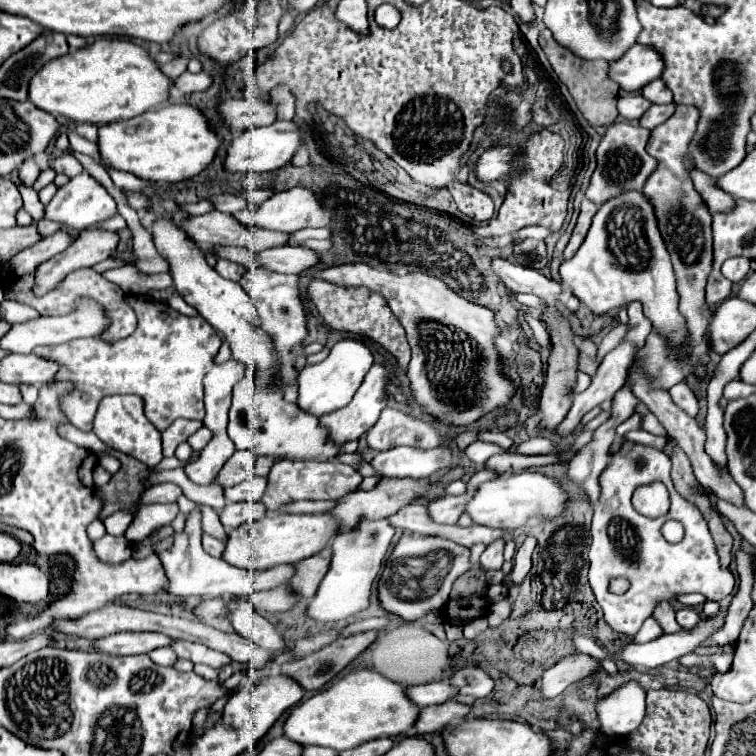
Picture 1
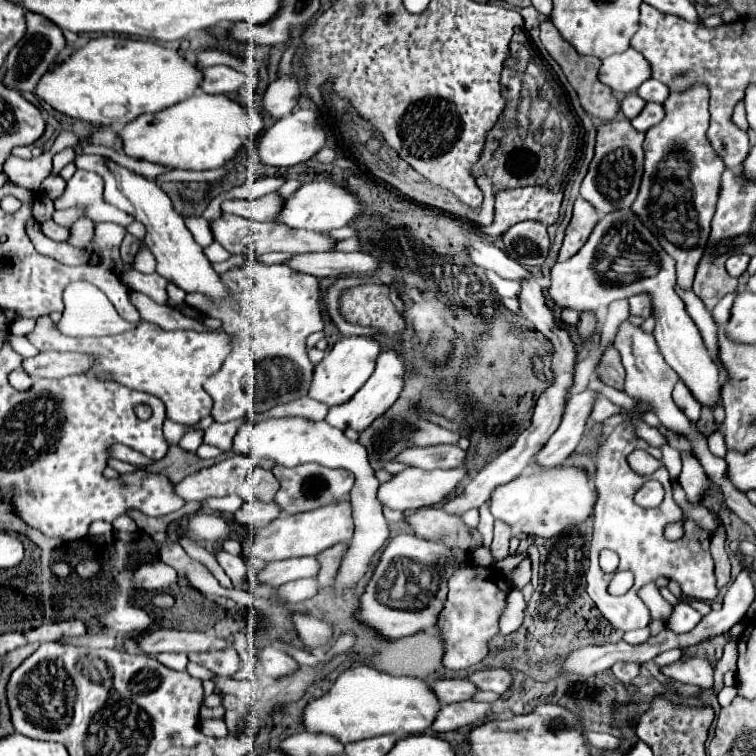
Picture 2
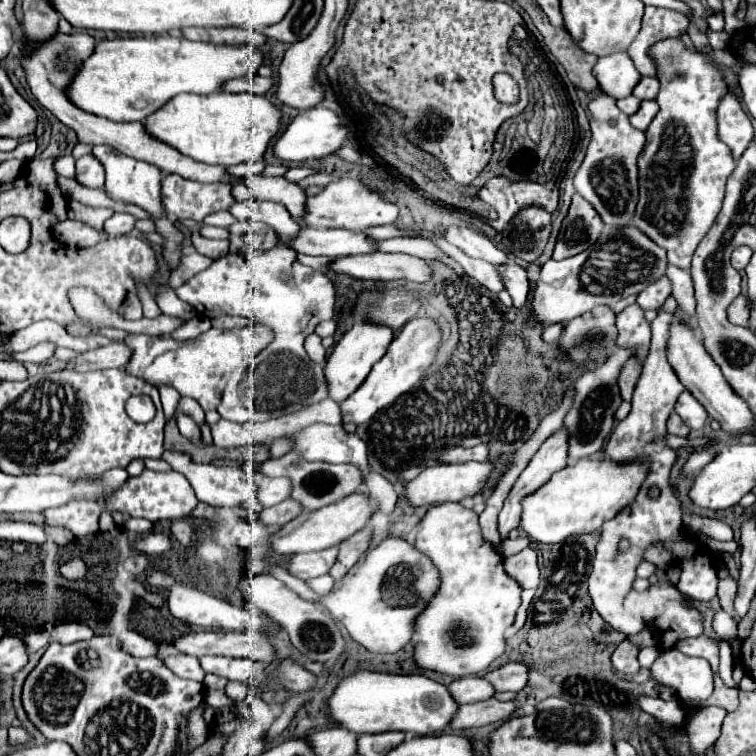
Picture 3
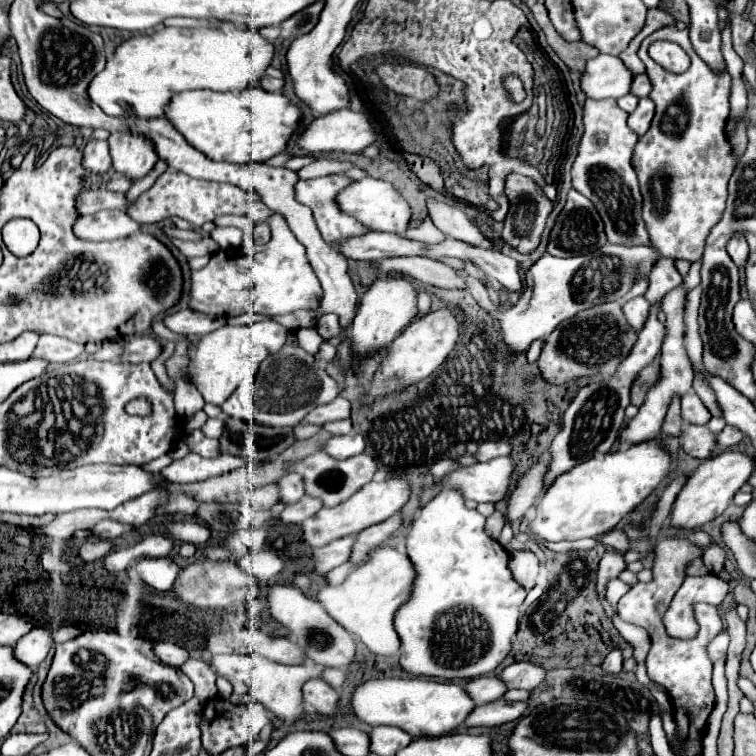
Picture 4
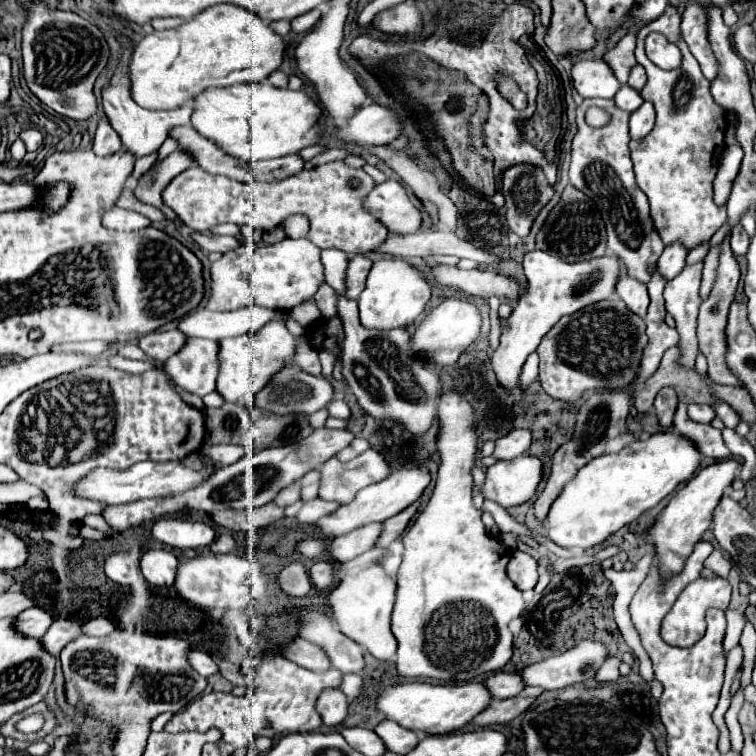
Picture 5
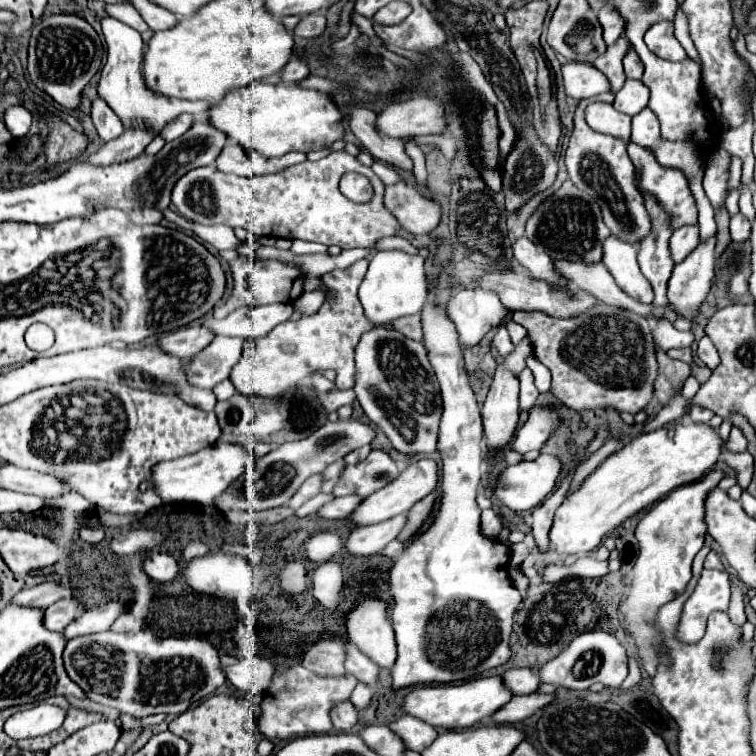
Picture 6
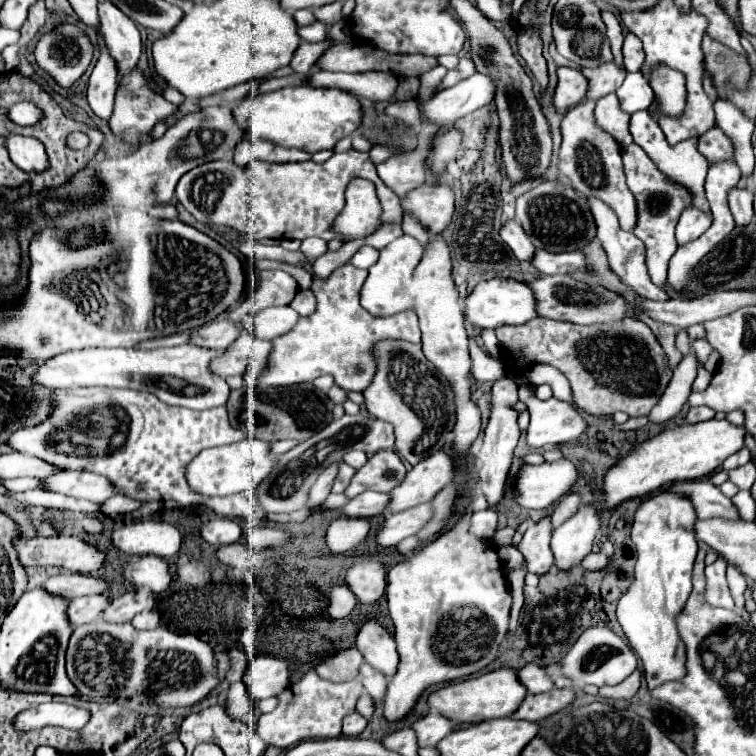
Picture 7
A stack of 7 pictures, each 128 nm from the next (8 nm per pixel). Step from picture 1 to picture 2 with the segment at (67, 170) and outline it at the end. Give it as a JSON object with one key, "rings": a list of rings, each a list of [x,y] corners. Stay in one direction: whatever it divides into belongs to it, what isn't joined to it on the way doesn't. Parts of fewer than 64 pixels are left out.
{"rings":[[[80,154],[76,156],[76,166],[84,170],[98,172],[104,182],[104,200],[128,214],[132,214],[138,222],[146,226],[146,246],[156,258],[156,272],[164,276],[168,282],[180,286],[186,292],[204,292],[208,296],[224,296],[222,284],[218,274],[212,270],[208,258],[202,252],[202,246],[196,244],[190,230],[184,224],[184,218],[172,208],[172,202],[168,194],[156,184],[156,180],[150,180],[146,176],[140,176],[124,166],[114,164],[112,160],[98,156],[98,154]]]}

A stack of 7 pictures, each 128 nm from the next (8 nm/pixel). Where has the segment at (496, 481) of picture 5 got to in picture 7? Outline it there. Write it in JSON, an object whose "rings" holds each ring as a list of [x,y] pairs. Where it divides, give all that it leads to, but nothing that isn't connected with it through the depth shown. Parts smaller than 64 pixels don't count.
{"rings":[[[568,460],[544,462],[540,466],[524,464],[516,480],[514,498],[528,510],[550,508],[562,496],[572,492],[578,476],[576,466]]]}

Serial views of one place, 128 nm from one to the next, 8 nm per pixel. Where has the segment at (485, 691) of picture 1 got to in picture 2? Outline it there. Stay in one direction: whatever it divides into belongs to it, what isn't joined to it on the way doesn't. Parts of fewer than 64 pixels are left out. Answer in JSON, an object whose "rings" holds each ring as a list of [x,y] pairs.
{"rings":[[[488,668],[488,670],[478,670],[468,676],[480,690],[490,690],[504,694],[512,686],[512,674],[510,670],[504,668]]]}

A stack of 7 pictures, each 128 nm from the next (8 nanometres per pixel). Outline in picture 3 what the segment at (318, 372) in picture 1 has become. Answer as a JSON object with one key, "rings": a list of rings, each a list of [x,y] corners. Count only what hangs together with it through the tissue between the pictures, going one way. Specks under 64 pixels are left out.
{"rings":[[[356,320],[354,326],[352,326],[352,330],[348,330],[342,336],[342,340],[334,346],[330,358],[326,360],[326,366],[324,366],[326,380],[328,380],[328,390],[330,390],[330,398],[336,400],[336,402],[342,402],[352,392],[356,392],[356,388],[370,374],[372,366],[386,354],[392,338],[394,338],[394,330],[390,326],[372,324],[372,322],[366,322],[366,320]]]}

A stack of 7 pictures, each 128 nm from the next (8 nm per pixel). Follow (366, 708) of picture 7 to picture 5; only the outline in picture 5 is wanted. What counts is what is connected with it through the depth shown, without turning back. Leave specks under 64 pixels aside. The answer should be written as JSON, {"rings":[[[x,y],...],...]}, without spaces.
{"rings":[[[344,674],[344,682],[342,682],[340,690],[348,698],[358,698],[362,694],[362,686],[364,686],[364,678],[360,674]]]}

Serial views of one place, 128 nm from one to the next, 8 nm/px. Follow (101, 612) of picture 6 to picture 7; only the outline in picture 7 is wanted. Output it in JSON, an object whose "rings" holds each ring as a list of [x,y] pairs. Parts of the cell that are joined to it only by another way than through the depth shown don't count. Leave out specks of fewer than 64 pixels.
{"rings":[[[126,592],[124,596],[116,598],[110,608],[104,612],[104,616],[100,616],[102,620],[108,622],[128,622],[132,620],[138,612],[150,608],[154,604],[154,594],[148,592]]]}

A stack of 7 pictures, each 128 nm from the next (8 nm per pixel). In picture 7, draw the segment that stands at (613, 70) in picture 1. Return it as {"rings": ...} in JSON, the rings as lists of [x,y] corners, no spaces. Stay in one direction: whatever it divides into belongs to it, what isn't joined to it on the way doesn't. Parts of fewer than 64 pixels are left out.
{"rings":[[[560,66],[556,70],[556,74],[558,74],[558,84],[554,90],[552,104],[558,112],[566,112],[568,108],[580,104],[586,98],[588,80],[582,76],[582,72],[578,68]]]}

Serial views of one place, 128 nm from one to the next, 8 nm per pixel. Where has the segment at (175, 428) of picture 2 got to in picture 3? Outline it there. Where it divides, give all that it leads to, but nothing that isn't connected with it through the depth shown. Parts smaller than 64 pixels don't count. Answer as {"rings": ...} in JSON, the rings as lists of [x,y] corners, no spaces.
{"rings":[[[160,386],[160,398],[162,398],[162,406],[164,406],[164,414],[166,416],[174,416],[176,410],[176,396],[178,392],[172,386]]]}

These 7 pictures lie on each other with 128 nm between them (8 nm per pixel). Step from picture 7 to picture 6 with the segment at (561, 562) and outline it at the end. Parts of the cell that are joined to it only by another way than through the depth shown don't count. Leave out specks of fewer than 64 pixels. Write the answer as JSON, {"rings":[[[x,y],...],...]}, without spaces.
{"rings":[[[678,422],[654,432],[646,432],[630,440],[624,448],[608,456],[556,510],[550,530],[552,548],[560,556],[590,552],[600,546],[606,532],[620,526],[624,520],[642,508],[658,502],[664,494],[678,486],[700,480],[720,460],[724,440],[710,424]]]}

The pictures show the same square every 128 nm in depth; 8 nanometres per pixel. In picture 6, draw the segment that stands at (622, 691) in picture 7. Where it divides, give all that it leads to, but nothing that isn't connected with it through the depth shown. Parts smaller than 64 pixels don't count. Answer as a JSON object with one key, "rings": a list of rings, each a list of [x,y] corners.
{"rings":[[[630,658],[630,674],[628,678],[620,684],[620,690],[628,690],[632,686],[636,686],[640,682],[640,666],[638,666],[638,660],[636,658]]]}

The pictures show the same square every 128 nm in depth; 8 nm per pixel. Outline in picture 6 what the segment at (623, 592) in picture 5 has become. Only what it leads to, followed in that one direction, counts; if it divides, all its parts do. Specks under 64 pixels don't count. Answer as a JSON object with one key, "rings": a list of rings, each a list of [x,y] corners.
{"rings":[[[592,556],[578,558],[572,566],[560,566],[570,576],[604,576],[608,574],[608,562],[598,562]]]}

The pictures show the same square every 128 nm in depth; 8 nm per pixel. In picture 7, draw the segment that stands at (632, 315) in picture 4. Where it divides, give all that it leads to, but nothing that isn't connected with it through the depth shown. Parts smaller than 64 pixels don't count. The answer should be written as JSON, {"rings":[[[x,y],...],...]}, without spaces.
{"rings":[[[586,196],[588,200],[588,206],[590,206],[590,212],[594,216],[594,222],[596,222],[596,236],[600,240],[600,244],[604,246],[606,254],[608,254],[608,264],[610,268],[620,276],[620,280],[624,280],[630,288],[634,288],[642,298],[648,298],[648,300],[668,300],[668,294],[658,288],[656,284],[652,284],[650,276],[648,276],[648,270],[646,270],[646,252],[644,252],[644,242],[640,238],[636,238],[632,232],[624,232],[618,224],[618,218],[614,214],[614,210],[604,204],[602,200],[594,198],[594,196]]]}

